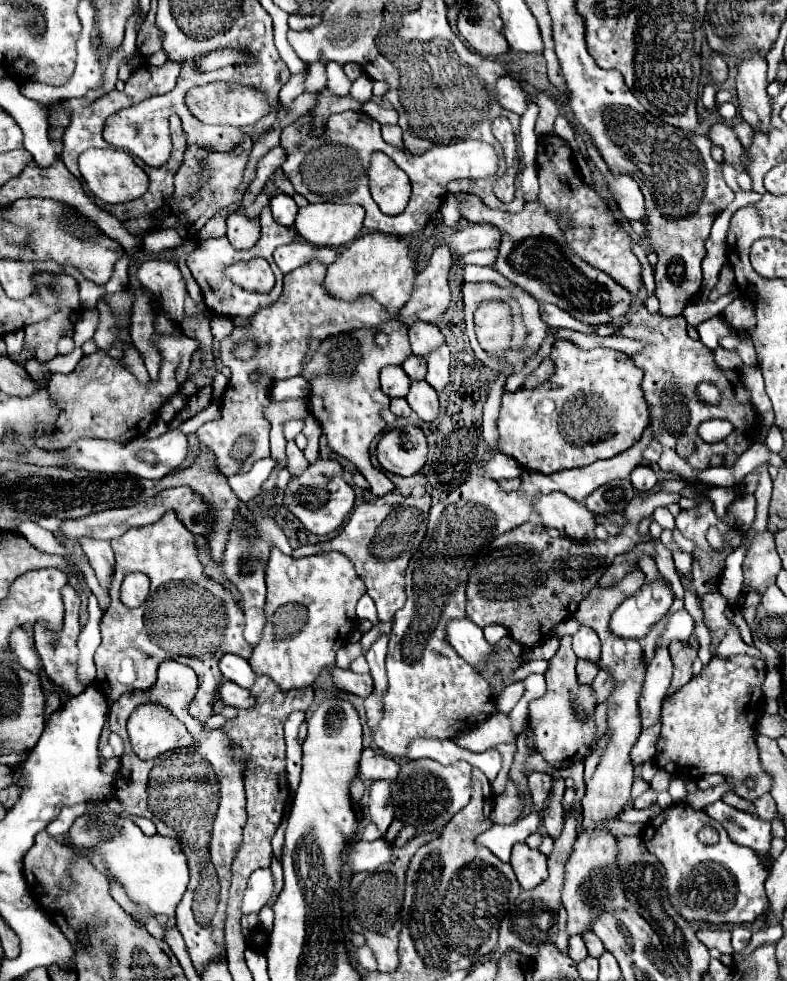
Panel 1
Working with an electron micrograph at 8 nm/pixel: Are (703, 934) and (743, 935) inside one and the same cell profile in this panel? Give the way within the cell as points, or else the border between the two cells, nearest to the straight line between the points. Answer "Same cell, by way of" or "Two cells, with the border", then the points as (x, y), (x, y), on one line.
Two cells, with the border (732, 930), (731, 941), (734, 953)

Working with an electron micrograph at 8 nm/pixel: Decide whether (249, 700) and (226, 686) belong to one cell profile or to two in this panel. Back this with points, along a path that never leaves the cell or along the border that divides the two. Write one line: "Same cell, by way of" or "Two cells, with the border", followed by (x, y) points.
Same cell, by way of (246, 702)

